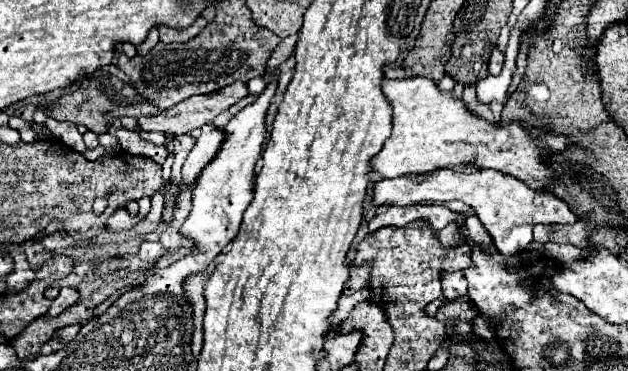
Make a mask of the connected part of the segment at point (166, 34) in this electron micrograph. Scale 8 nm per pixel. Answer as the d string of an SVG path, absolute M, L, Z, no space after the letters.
M197 17L195 23L191 27L185 27L185 29L173 29L173 27L167 27L167 25L161 25L159 27L159 39L163 43L175 43L175 41L189 41L191 37L195 37L197 33L201 33L201 29L207 25L207 21L203 17Z

